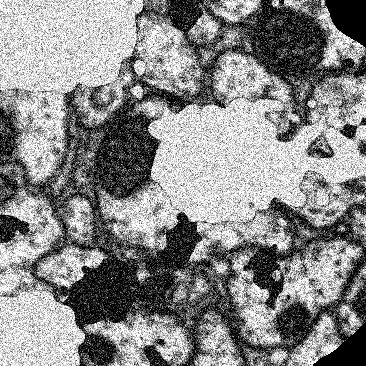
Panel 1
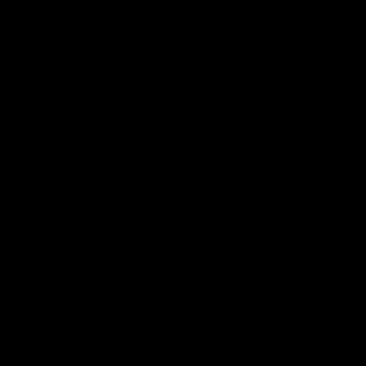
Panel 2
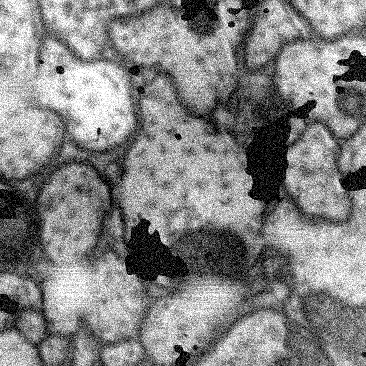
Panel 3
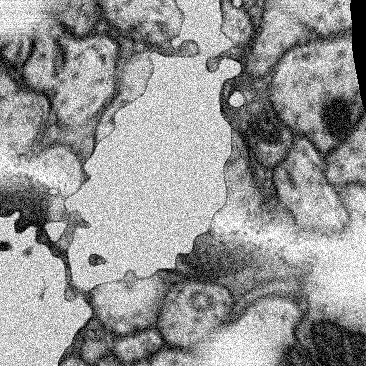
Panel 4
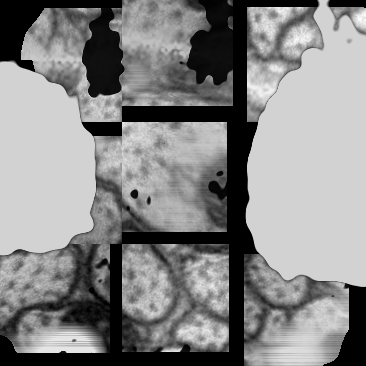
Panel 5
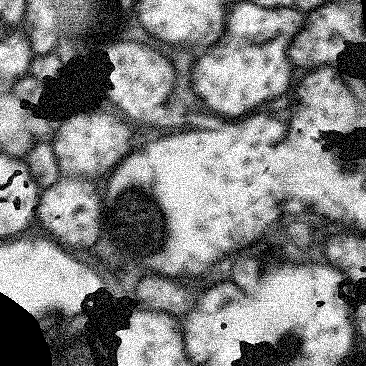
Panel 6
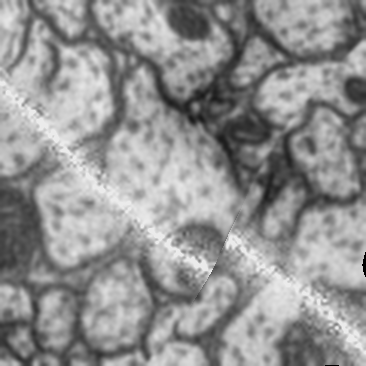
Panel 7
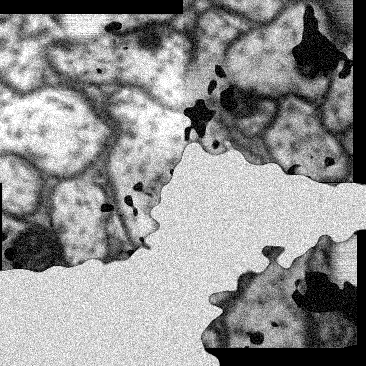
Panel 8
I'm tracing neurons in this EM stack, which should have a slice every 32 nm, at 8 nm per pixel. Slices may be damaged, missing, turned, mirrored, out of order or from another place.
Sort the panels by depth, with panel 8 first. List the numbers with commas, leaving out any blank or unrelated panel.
8, 3, 5, 1, 4, 6, 7

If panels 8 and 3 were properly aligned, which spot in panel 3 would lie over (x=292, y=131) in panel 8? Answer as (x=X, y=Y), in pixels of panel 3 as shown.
(x=307, y=159)

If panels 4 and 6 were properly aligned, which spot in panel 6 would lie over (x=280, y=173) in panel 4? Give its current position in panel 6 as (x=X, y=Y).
(x=229, y=289)

